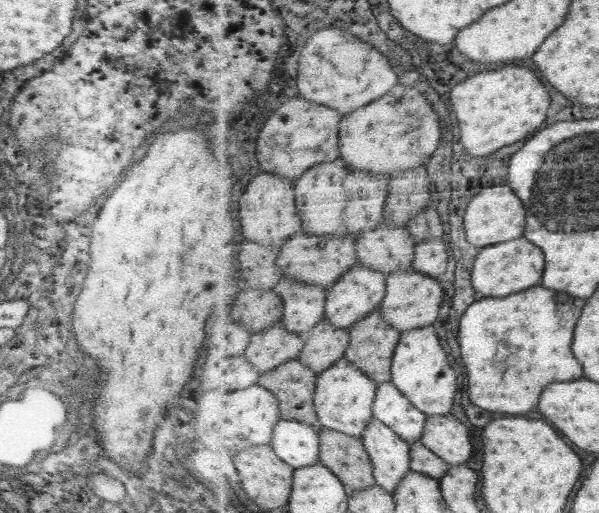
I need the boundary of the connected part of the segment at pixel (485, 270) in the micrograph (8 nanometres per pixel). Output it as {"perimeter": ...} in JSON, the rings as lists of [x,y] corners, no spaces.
{"perimeter":[[[526,237],[480,249],[472,272],[472,282],[478,290],[478,300],[488,296],[510,296],[514,292],[528,290],[544,278],[546,267],[544,250]]]}

